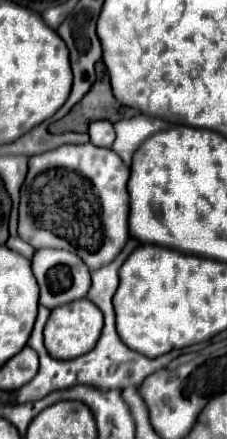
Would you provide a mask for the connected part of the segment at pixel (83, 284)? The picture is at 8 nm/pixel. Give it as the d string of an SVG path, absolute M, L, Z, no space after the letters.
M38 249L32 257L32 273L40 287L40 305L44 305L48 309L56 309L70 301L82 299L82 297L86 297L86 293L90 289L90 271L84 265L84 261L80 261L80 257L76 257L76 253L72 253L72 251Z

